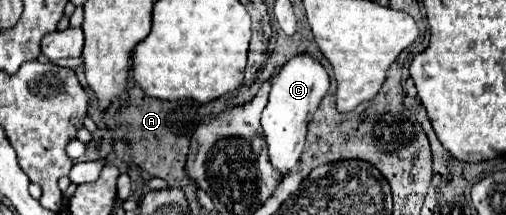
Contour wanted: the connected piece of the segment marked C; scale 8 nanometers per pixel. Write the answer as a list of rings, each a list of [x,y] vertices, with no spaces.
[[[299,53],[291,61],[287,61],[279,77],[273,81],[269,103],[261,115],[261,125],[269,145],[269,159],[273,167],[277,167],[281,173],[291,173],[295,163],[299,161],[307,135],[307,125],[317,111],[321,99],[327,95],[329,85],[331,81],[327,69],[309,53]]]

